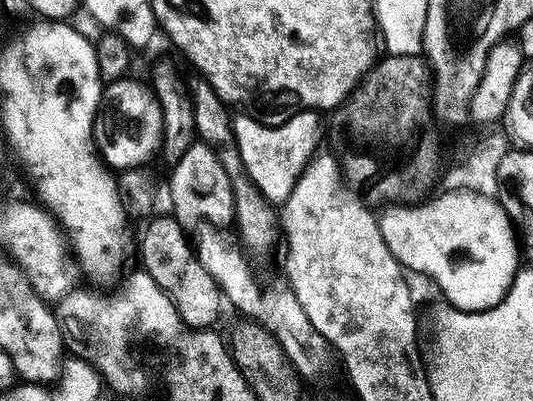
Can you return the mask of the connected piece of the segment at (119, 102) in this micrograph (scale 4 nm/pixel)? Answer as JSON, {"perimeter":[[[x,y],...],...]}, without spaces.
{"perimeter":[[[132,77],[116,79],[105,86],[94,138],[97,150],[109,168],[123,171],[145,166],[148,159],[161,150],[163,131],[161,105],[149,86],[143,86]]]}

